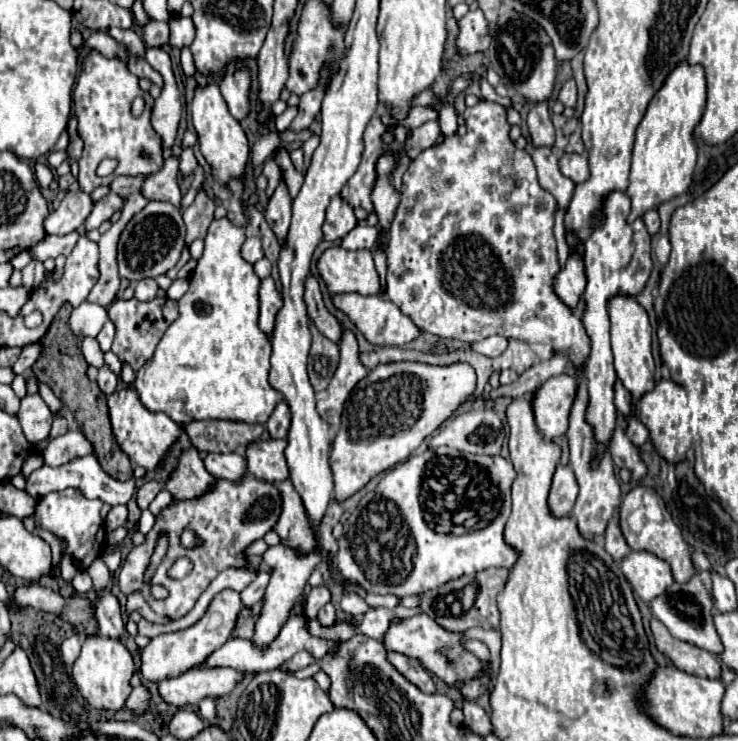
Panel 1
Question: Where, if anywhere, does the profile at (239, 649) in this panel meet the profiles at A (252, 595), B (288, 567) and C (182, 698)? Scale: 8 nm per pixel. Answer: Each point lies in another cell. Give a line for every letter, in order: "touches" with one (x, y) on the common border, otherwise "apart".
A: apart
B: touches (269, 642)
C: touches (223, 666)

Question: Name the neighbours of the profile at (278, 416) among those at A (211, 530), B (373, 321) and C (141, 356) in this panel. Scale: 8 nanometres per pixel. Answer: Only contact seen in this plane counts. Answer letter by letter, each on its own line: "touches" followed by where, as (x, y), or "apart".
A: apart
B: apart
C: apart

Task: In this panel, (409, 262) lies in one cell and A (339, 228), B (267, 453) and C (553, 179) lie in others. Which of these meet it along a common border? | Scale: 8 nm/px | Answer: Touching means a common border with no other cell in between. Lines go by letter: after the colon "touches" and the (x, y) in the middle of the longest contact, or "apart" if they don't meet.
A: apart
B: apart
C: touches (538, 179)

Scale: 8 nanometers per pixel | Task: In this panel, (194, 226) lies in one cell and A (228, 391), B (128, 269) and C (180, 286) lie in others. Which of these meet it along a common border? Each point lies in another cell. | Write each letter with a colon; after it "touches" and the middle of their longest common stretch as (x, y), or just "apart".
A: touches (208, 227)
B: touches (185, 227)
C: apart

